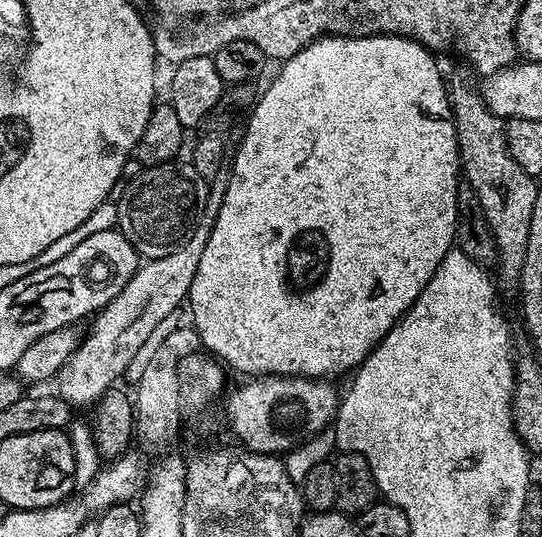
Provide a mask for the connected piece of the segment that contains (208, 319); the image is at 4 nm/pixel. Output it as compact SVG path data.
M403 35L358 39L326 37L308 43L299 53L282 62L281 72L270 81L269 88L260 92L260 98L248 112L245 136L237 152L234 155L232 152L226 196L199 260L191 292L191 323L200 346L217 351L213 353L226 368L234 367L245 377L287 375L324 380L333 377L329 375L352 372L381 344L381 338L412 307L419 293L423 293L427 281L431 281L443 257L451 250L451 233L457 230L457 184L463 175L453 111L449 108L449 95L443 90L442 68L433 68L434 57L429 48Z

